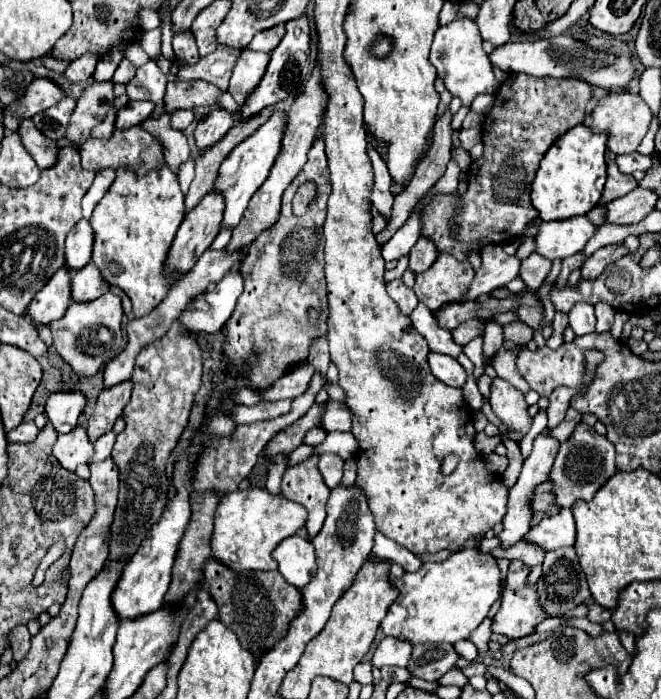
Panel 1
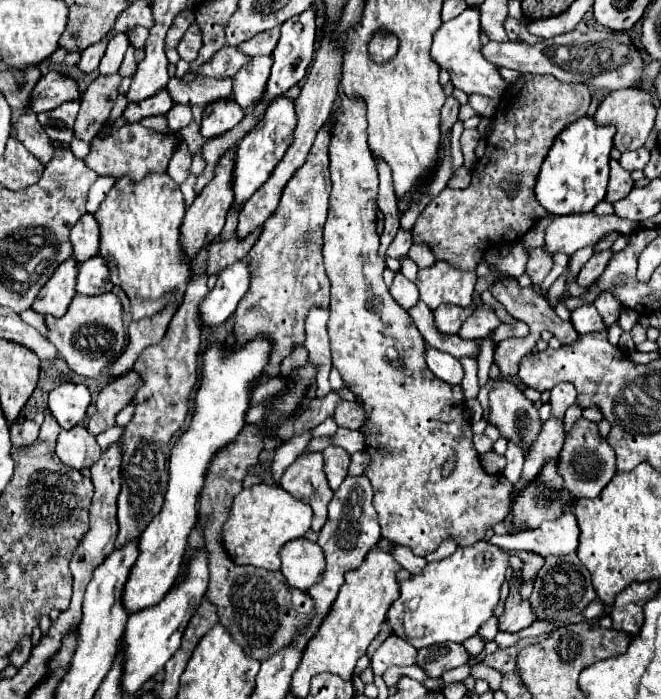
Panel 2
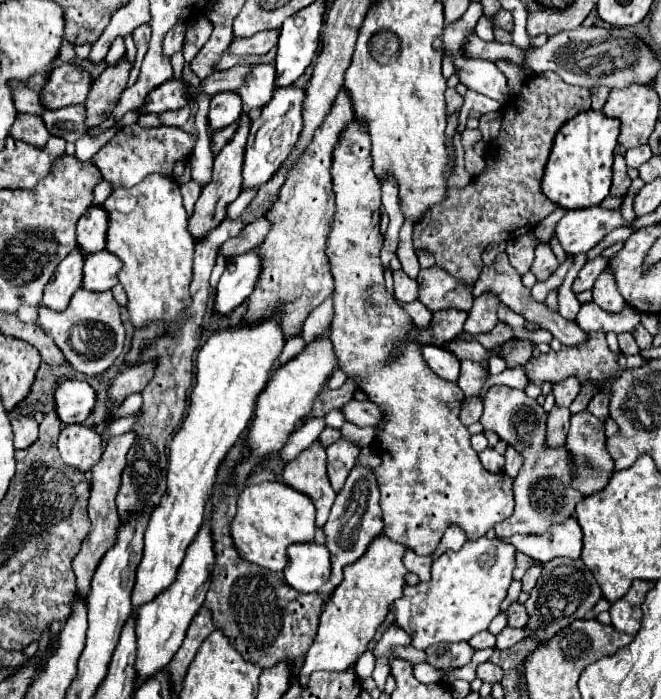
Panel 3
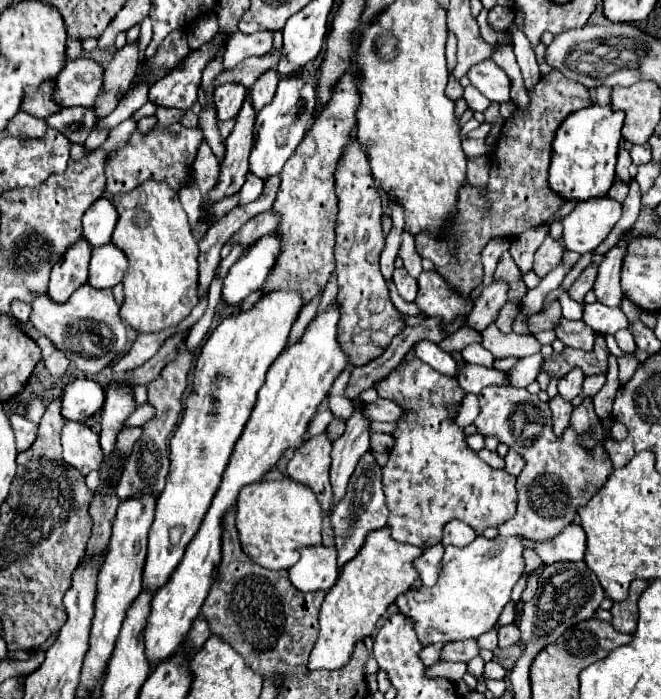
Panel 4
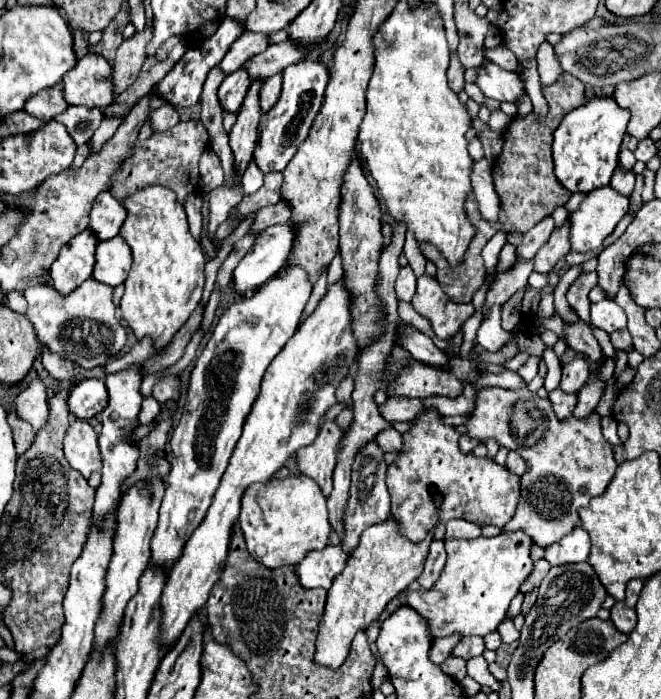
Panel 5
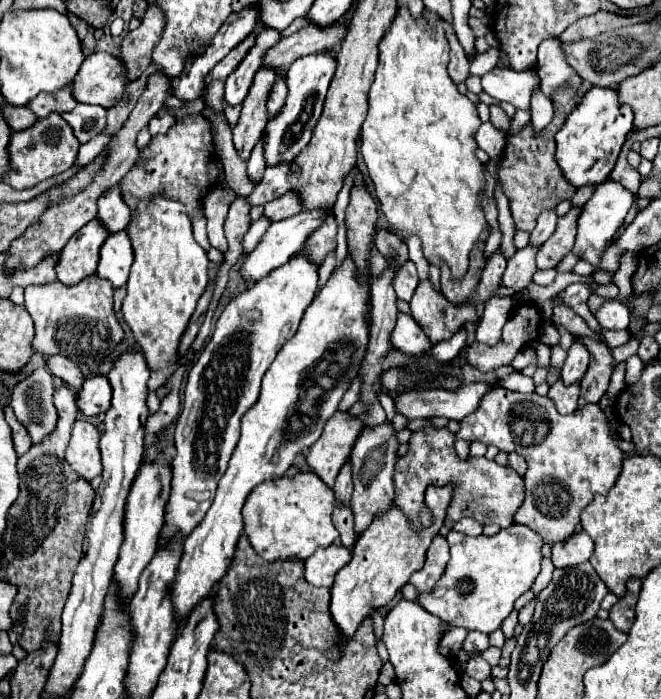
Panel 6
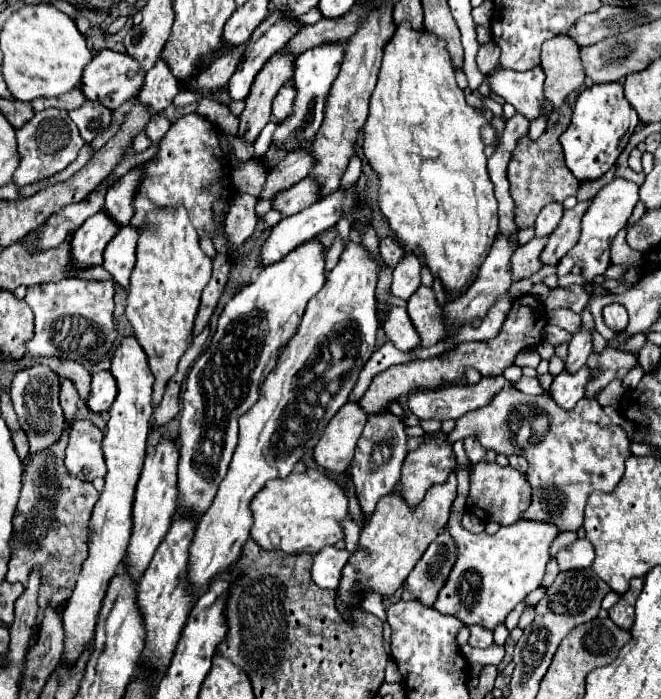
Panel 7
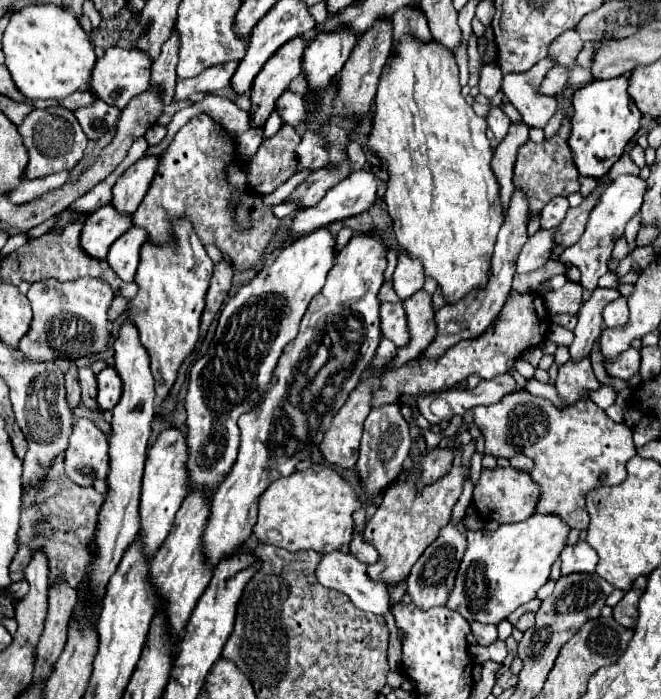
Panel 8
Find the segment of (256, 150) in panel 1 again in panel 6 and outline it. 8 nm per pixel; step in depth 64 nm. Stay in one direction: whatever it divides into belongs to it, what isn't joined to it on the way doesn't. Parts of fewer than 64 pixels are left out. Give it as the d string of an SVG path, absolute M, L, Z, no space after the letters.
M326 52L302 56L290 64L290 68L286 72L288 100L284 102L280 116L270 118L264 128L264 162L266 162L266 166L292 162L298 156L298 152L310 142L312 130L322 114L326 90L330 86L334 72L336 72L336 58Z

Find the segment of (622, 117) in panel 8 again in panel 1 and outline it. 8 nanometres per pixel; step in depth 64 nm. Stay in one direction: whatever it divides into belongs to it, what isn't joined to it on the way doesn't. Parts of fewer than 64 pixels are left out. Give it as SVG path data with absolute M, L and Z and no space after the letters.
M580 124L560 136L544 154L530 186L532 206L544 222L584 216L598 204L606 182L606 138L606 134L594 134L590 128Z

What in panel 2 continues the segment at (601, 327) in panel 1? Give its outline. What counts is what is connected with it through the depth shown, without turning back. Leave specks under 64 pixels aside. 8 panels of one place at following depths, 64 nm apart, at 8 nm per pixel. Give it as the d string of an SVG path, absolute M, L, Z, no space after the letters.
M602 292L602 294L596 298L594 306L596 306L596 310L600 312L600 316L604 318L606 328L608 328L608 326L612 326L612 324L618 320L620 310L622 310L620 302L618 302L612 294L608 294L608 292Z

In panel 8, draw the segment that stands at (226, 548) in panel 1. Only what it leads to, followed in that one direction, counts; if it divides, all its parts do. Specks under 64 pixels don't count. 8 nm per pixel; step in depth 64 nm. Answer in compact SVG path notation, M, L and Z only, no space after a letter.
M310 466L302 472L294 472L288 478L274 480L264 490L264 496L260 496L260 512L254 526L254 536L262 544L280 546L288 552L332 552L342 544L350 544L354 524L352 512L358 508L362 508L362 502L332 466Z

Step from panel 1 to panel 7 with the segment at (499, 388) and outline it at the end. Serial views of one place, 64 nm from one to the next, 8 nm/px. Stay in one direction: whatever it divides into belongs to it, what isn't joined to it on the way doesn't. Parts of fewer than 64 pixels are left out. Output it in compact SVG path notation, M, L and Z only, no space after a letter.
M508 386L502 388L486 406L472 410L464 414L460 420L456 420L454 432L448 434L450 443L460 440L460 436L474 436L484 448L496 450L498 454L510 456L510 454L520 454L526 456L528 464L534 470L534 486L538 486L538 496L534 496L534 504L526 508L522 518L528 520L542 520L542 522L552 522L560 532L568 530L578 530L584 522L584 506L590 496L590 492L600 490L600 492L612 492L616 484L620 482L624 474L624 462L630 456L630 440L626 438L626 432L612 424L612 420L604 414L602 406L596 400L586 400L582 398L574 410L566 412L562 410L548 394L542 396L528 396L518 392L516 388Z

